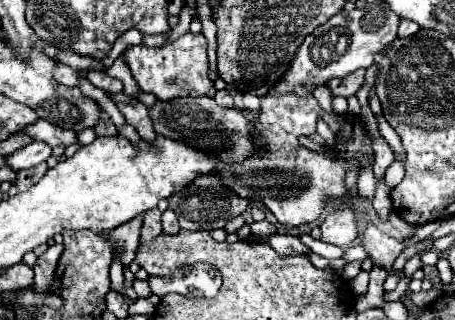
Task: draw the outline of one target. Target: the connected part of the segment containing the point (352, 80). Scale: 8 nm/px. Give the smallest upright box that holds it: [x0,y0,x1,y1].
[328,69,364,97]

